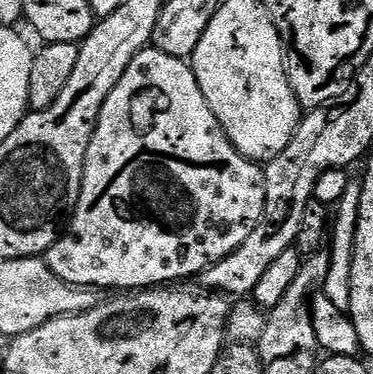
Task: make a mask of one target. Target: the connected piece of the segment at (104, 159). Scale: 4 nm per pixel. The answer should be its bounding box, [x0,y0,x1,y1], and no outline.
[43,48,266,292]

